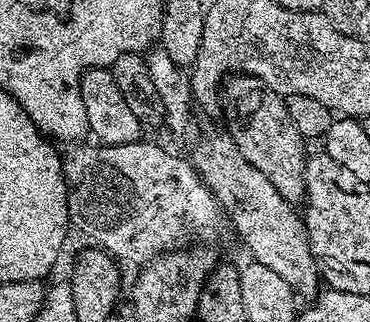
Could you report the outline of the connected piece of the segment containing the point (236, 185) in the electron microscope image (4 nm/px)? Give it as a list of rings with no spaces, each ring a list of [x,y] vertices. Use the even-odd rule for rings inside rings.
[[[155,47],[150,54],[147,53],[145,60],[153,87],[164,107],[164,126],[191,145],[189,159],[192,167],[202,176],[203,183],[226,212],[229,223],[232,223],[249,249],[250,258],[272,269],[273,273],[280,274],[296,294],[303,295],[307,284],[317,279],[318,267],[312,257],[307,227],[303,224],[302,216],[297,211],[295,213],[288,203],[289,199],[277,192],[265,173],[241,156],[226,130],[201,130],[200,125],[191,118],[191,78],[182,66],[173,61],[162,47]]]

